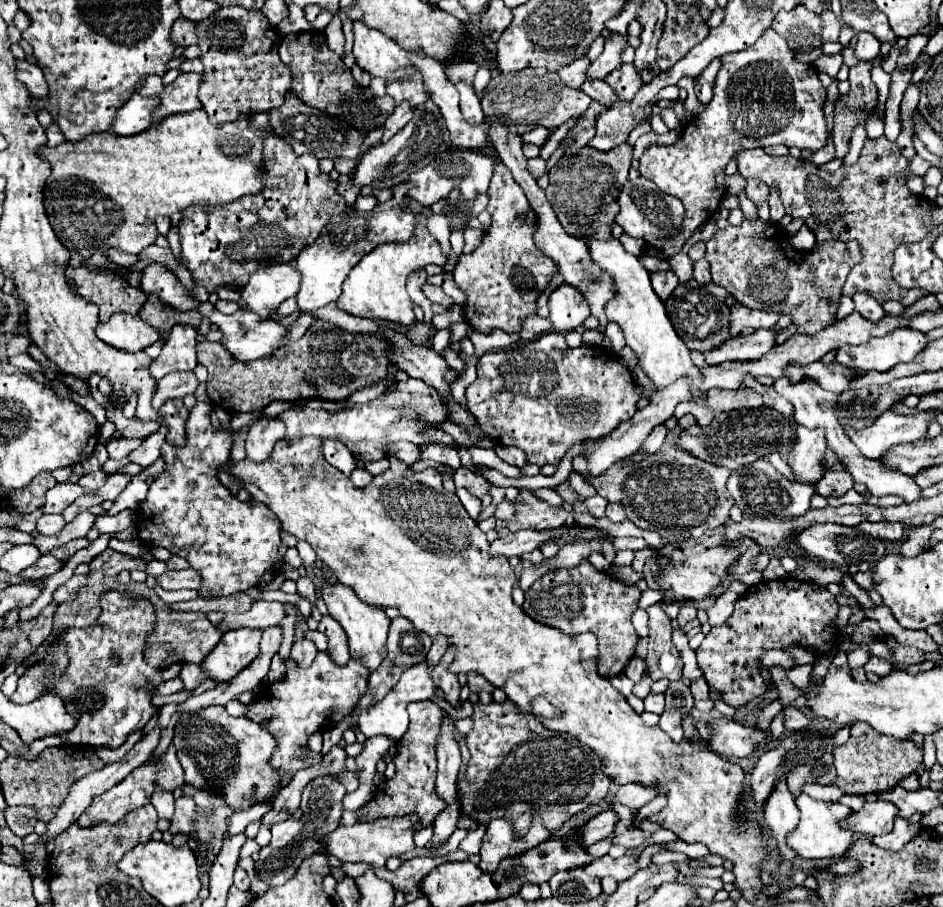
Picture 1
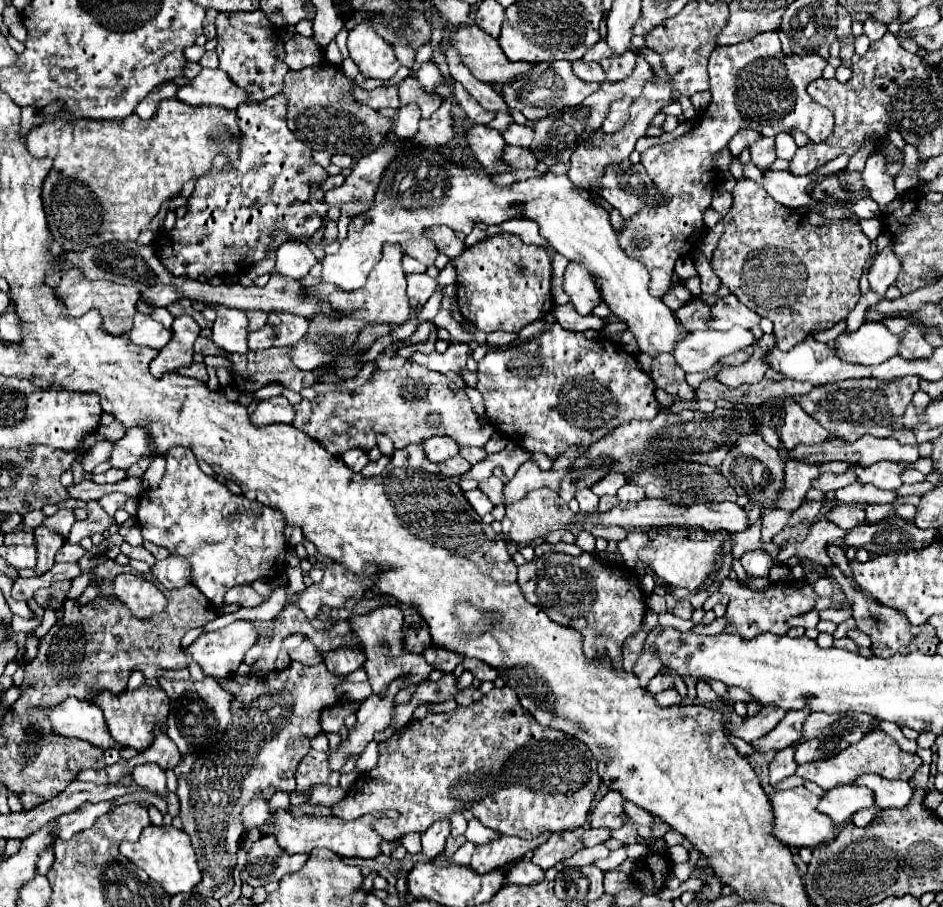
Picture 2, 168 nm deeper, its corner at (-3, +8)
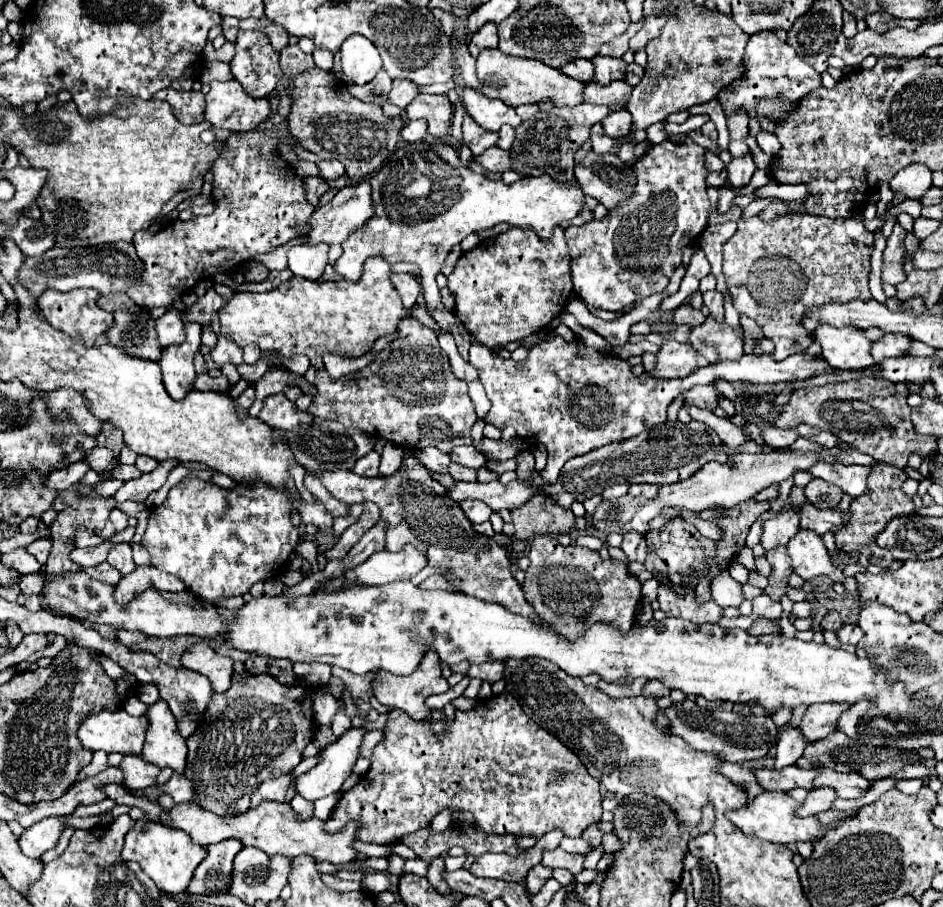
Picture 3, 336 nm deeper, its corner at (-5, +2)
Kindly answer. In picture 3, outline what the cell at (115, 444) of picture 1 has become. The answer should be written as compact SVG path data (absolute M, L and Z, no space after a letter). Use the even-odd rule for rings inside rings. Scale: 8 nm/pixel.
M79 461L79 463L73 463L71 467L67 467L67 469L53 471L53 473L49 473L51 477L45 481L45 487L51 487L55 491L65 491L73 483L77 483L87 473L87 469L89 469L89 465L85 461Z

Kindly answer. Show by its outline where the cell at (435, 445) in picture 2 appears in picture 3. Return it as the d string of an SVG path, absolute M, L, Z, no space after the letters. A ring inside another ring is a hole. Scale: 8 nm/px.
M461 445L461 447L455 447L451 457L455 459L455 463L459 465L465 465L465 467L471 467L471 469L481 469L485 465L485 455L479 453L473 445Z

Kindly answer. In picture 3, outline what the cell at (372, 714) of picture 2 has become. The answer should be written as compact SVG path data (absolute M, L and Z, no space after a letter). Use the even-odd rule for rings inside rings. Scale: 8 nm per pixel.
M351 727L345 731L337 743L321 751L321 763L311 771L303 773L295 781L295 793L307 801L317 801L321 797L333 795L341 789L343 781L351 775L351 769L359 755L359 745L365 729Z

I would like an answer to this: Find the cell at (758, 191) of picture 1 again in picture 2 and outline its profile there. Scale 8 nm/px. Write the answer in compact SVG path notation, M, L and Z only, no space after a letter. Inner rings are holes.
M761 137L755 145L749 147L751 161L759 171L769 171L771 163L777 159L775 155L775 137Z

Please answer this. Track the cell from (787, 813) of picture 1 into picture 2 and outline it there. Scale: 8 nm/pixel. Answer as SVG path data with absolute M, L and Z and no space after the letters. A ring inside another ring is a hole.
M787 747L783 751L779 751L775 755L775 759L769 765L769 779L771 779L771 787L775 789L785 777L795 775L797 771L797 763L795 763L795 749Z

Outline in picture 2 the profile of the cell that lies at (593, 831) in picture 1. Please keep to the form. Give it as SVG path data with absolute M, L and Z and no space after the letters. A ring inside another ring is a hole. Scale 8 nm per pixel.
M591 817L587 819L585 827L575 829L571 833L553 833L551 839L547 843L543 843L539 849L535 849L533 853L533 863L539 865L543 871L547 871L549 867L553 867L557 861L567 859L571 855L575 855L577 851L581 851L585 845L581 843L581 835L585 831L591 829Z

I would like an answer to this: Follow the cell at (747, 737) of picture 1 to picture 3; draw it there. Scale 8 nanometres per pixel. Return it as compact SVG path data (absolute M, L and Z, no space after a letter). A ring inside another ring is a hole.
M819 703L811 705L807 713L801 719L801 731L809 743L819 741L827 737L829 733L837 731L837 721L843 711L847 711L851 705L841 705L841 703Z

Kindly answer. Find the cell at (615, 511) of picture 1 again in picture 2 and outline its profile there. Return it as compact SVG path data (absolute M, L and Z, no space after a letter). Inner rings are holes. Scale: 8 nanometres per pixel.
M627 483L627 485L623 485L623 487L617 491L617 497L619 497L621 503L629 503L629 501L639 501L639 499L643 499L645 493L643 493L643 489L641 489L639 485Z

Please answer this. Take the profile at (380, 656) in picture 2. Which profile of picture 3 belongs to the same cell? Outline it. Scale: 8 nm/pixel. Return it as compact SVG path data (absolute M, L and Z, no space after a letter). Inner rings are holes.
M429 651L421 665L411 673L411 675L405 675L405 677L399 677L399 675L391 675L391 673L385 673L385 671L377 671L377 681L373 683L373 693L375 697L387 705L387 707L395 707L395 709L401 709L405 711L409 717L417 719L417 721L431 721L431 709L425 705L425 699L429 695L435 695L439 693L445 693L449 689L449 683L447 679L441 675L441 661L439 657Z

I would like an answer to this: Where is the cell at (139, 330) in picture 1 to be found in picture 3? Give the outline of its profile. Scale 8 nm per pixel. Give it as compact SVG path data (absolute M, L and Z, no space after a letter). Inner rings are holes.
M171 307L163 317L157 319L157 333L159 333L159 341L161 347L173 345L173 343L181 343L185 341L185 323L181 319L181 311Z

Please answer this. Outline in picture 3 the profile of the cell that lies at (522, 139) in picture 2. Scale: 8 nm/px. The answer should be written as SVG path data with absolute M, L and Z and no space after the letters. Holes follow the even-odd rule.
M503 125L503 127L501 127L501 131L499 131L497 147L501 147L501 149L511 149L513 141L515 141L515 129L513 129L513 127L509 127L509 125Z

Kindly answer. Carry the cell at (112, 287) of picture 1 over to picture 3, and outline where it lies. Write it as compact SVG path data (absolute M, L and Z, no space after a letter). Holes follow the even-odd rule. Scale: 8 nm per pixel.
M47 289L37 299L37 307L39 307L39 313L45 317L45 321L49 325L53 325L55 329L63 329L63 333L67 333L75 341L81 339L85 347L91 347L93 341L113 323L113 315L103 311L97 305L97 299L99 299L99 293L95 289L73 289L69 293Z

